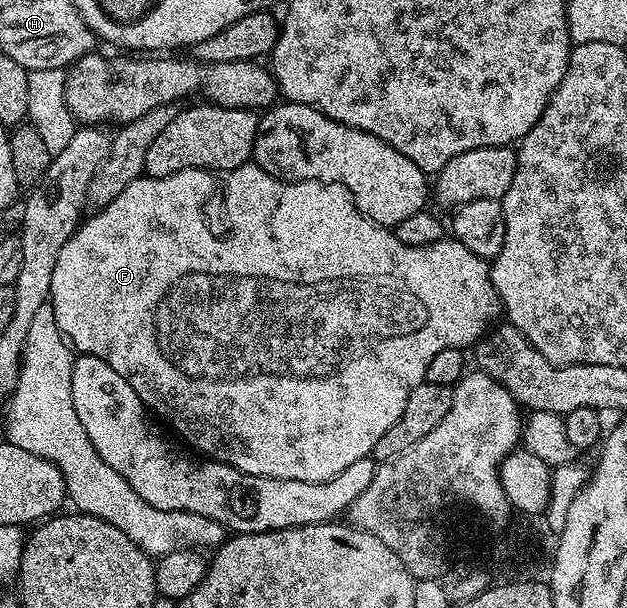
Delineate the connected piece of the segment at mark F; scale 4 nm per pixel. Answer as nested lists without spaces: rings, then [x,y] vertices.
[[[252,162],[230,172],[184,168],[170,176],[146,175],[131,182],[119,198],[92,215],[89,221],[78,224],[77,231],[59,250],[51,273],[49,304],[59,330],[80,355],[103,358],[107,366],[123,374],[146,409],[158,421],[166,420],[191,447],[201,451],[198,453],[202,457],[223,462],[243,474],[295,482],[327,482],[347,470],[351,462],[366,459],[375,442],[399,422],[411,390],[425,383],[431,358],[439,350],[465,350],[468,344],[476,345],[486,335],[489,320],[498,319],[501,308],[491,282],[490,261],[471,254],[463,242],[442,238],[426,248],[407,246],[399,242],[396,231],[363,215],[342,184],[279,180]]]

